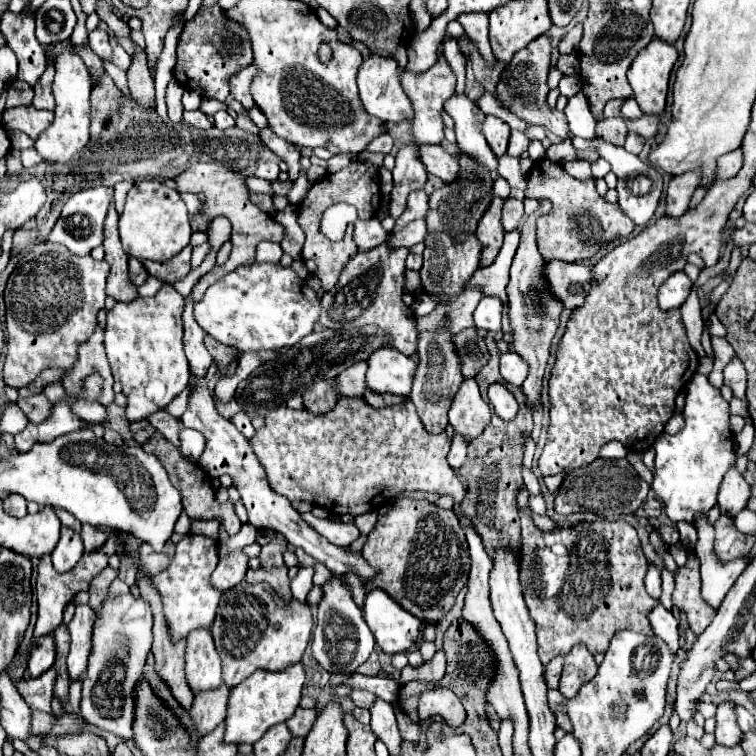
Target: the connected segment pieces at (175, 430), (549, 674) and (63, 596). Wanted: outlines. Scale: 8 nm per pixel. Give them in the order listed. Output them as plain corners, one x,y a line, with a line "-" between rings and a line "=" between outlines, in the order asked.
158,410
158,412
154,412
154,414
148,418
148,422
150,422
156,430
160,430
176,448
180,448
180,430
184,428
184,424
182,424
180,418
174,418
174,416
168,414
166,410
=
556,656
554,660
550,660
550,664
544,666
548,688
558,690
558,682
560,682
560,674
562,674
562,664
564,664
564,658
562,656
=
106,540
106,544
98,550
94,550
92,554
84,554
82,560
76,564
76,568
72,572
66,572
66,574
58,574
52,566
52,560
50,556
44,556
40,558
40,564
38,564
38,578
36,578
36,592
38,592
38,622
36,622
36,628
34,628
34,638
40,638
40,636
46,636
46,634
54,634
54,630
62,624
62,610
64,606
80,592
80,590
88,590
92,578
96,574
100,574
106,566
108,566
108,558
116,552
116,544
114,540

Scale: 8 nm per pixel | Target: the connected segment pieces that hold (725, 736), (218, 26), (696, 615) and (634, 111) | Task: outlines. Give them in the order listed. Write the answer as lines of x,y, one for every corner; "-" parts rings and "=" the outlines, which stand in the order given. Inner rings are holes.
726,702
720,704
716,710
716,742
722,746
736,746
742,738
742,732
738,730
736,716
734,716
734,704
=
216,4
216,6
210,6
210,8
200,8
196,12
196,16
190,22
186,22
176,54
178,54
178,62
176,62
176,68
174,68
174,78
178,80
178,84
184,90
194,90
202,98
214,98
214,100
224,102
228,92
230,92
230,76
240,72
242,68
246,68
246,64
250,62
248,56
252,56
252,42
250,42
250,36
246,32
244,24
228,18
224,14
224,10
=
696,554
688,558
686,566
678,568
672,578
674,578
674,606
678,606
680,612
686,614
688,622
690,622
690,630
696,634
702,634
710,620
716,616
716,610
710,604
702,602
702,594
700,594
700,576
698,576
698,558
=
632,97
624,101
621,108
621,112
623,117
635,118
642,115
642,111
640,107

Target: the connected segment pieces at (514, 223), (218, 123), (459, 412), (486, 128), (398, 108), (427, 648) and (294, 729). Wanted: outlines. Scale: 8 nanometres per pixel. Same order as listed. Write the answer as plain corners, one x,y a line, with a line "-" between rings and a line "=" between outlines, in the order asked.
508,198
504,202
504,212
502,212
502,226
504,226
504,230
506,232
518,230
522,218
524,218
524,204
520,200
=
220,110
214,114
214,126
220,128
220,130
226,130
226,128
232,128
234,126
234,118
226,112
226,110
=
466,378
458,392
454,394
448,420
454,426
454,430
464,436
466,442
472,436
482,434
482,430
490,422
490,408
482,400
474,378
=
486,116
484,124
482,124
482,132
490,144
490,148
494,150
496,156
502,156
508,148
508,138
510,138
510,126
504,124
502,120
498,120
496,116
=
372,54
368,60
364,60
362,68
358,72
358,90
360,90
360,100
366,108
366,112
380,118
384,124
388,124
388,122
400,124
402,120
410,120
414,114
412,104
400,86
398,64
392,58
=
422,624
419,634
418,634
418,639
414,646
418,647
422,656
425,657
424,662
427,662
433,658
433,656
436,653
436,648
433,642
428,642
423,639
423,630
425,628
425,624
=
298,708
294,712
294,716
290,720
286,720
286,726
288,730
292,732
292,736
306,736
312,728
312,722
316,720
318,712
316,710
304,710
304,708

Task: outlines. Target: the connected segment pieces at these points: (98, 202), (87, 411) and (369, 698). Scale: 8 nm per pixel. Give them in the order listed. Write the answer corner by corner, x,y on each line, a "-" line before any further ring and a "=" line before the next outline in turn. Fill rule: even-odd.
100,186
100,188
88,188
88,190
82,190
82,192
74,194
64,204
64,210
62,210
58,222
54,224
52,232
48,234
46,242
62,244
62,246
66,246
76,256
90,254
92,248
100,246
102,240
104,240
102,228
104,228
104,218
106,218
110,202
112,202
112,188
104,188
104,186
=
74,404
74,410
86,420
100,422
100,424
108,422
108,412
106,412
106,406
102,404
=
354,690
350,694
350,698
354,700
356,706
362,706
362,708
370,708
374,704
374,700
376,700
376,696
372,692
368,692
368,690

